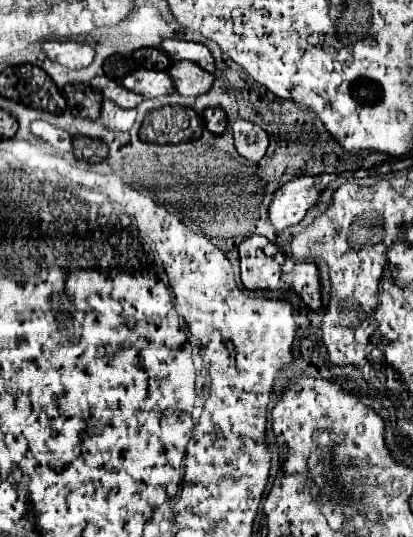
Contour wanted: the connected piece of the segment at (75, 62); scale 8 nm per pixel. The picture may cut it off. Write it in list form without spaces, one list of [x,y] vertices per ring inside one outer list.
[[[46,42],[42,52],[52,60],[70,70],[86,68],[94,60],[94,50],[78,42]]]

